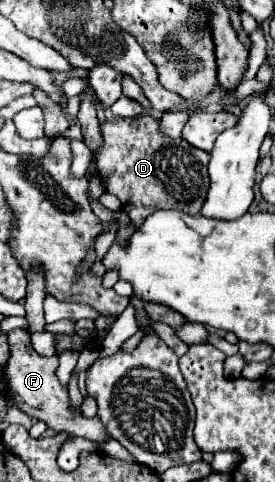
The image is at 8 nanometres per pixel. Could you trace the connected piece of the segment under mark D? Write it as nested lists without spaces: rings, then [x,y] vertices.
[[[137,116],[137,118],[113,118],[105,120],[101,124],[103,132],[103,148],[97,152],[97,170],[105,178],[107,192],[115,194],[123,210],[129,214],[129,218],[139,226],[153,210],[157,208],[177,208],[187,214],[197,214],[205,202],[207,188],[209,188],[209,176],[207,176],[207,164],[209,164],[209,152],[197,150],[183,138],[167,138],[159,134],[159,120],[151,116]]]

